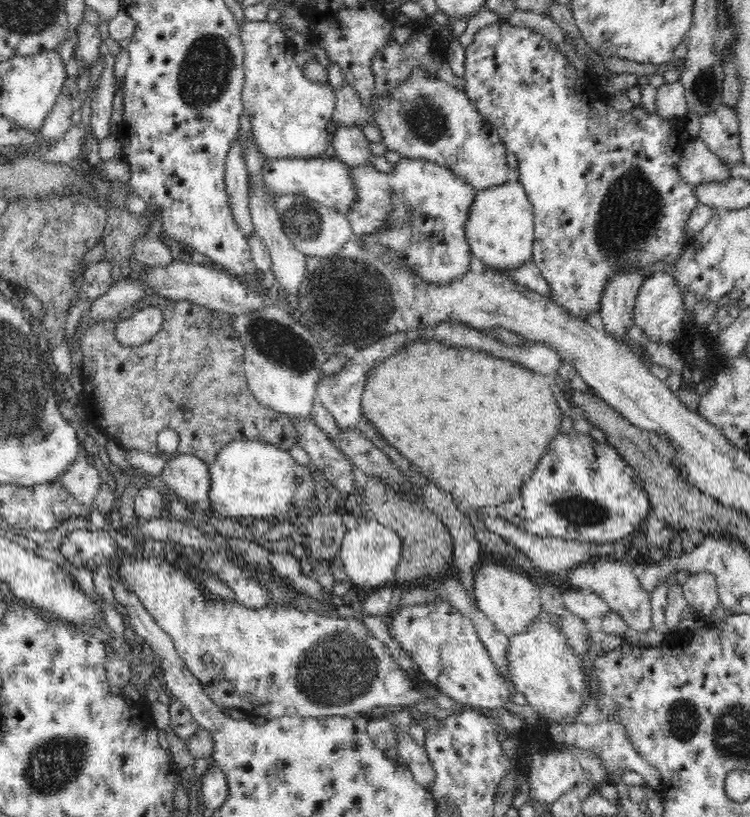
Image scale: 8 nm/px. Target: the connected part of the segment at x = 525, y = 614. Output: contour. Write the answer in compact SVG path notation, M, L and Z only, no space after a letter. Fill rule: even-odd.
M492 556L477 566L474 575L473 598L477 607L494 623L496 629L506 636L527 631L542 608L540 587L525 572L514 571L505 562Z

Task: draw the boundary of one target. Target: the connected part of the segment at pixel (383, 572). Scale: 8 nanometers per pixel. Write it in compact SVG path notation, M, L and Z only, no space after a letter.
M360 520L355 528L346 531L339 556L343 569L356 587L376 589L393 584L394 573L400 562L402 537L392 528L374 520Z

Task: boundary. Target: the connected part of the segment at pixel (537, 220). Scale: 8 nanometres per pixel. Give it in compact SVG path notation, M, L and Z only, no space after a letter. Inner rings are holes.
M505 21L486 25L476 32L471 43L465 48L465 73L462 74L462 77L466 82L463 93L477 108L480 116L495 127L507 152L512 152L518 159L518 181L522 183L533 206L535 238L532 258L543 279L550 284L550 291L552 291L550 299L554 303L565 311L570 311L570 314L576 317L580 317L582 314L586 320L597 322L604 288L616 271L636 268L646 272L645 270L654 264L674 265L678 262L678 258L682 258L682 252L688 250L688 246L692 242L692 238L688 238L684 233L684 228L690 213L698 206L699 202L694 192L696 184L684 182L679 173L683 146L689 139L697 137L687 131L685 125L689 121L687 117L662 118L657 112L650 113L642 106L628 112L616 110L608 105L609 99L606 98L606 93L603 93L602 90L603 82L597 75L592 74L589 75L589 78L586 77L578 68L574 67L570 56L564 56L564 53L550 43L550 40L546 39L542 33L536 32L532 28L514 26Z

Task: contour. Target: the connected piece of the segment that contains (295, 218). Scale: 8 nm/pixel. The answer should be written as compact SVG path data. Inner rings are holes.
M282 194L280 198L276 198L275 205L280 223L284 226L284 233L294 248L307 258L326 259L335 256L354 237L347 215L316 200L298 194Z

